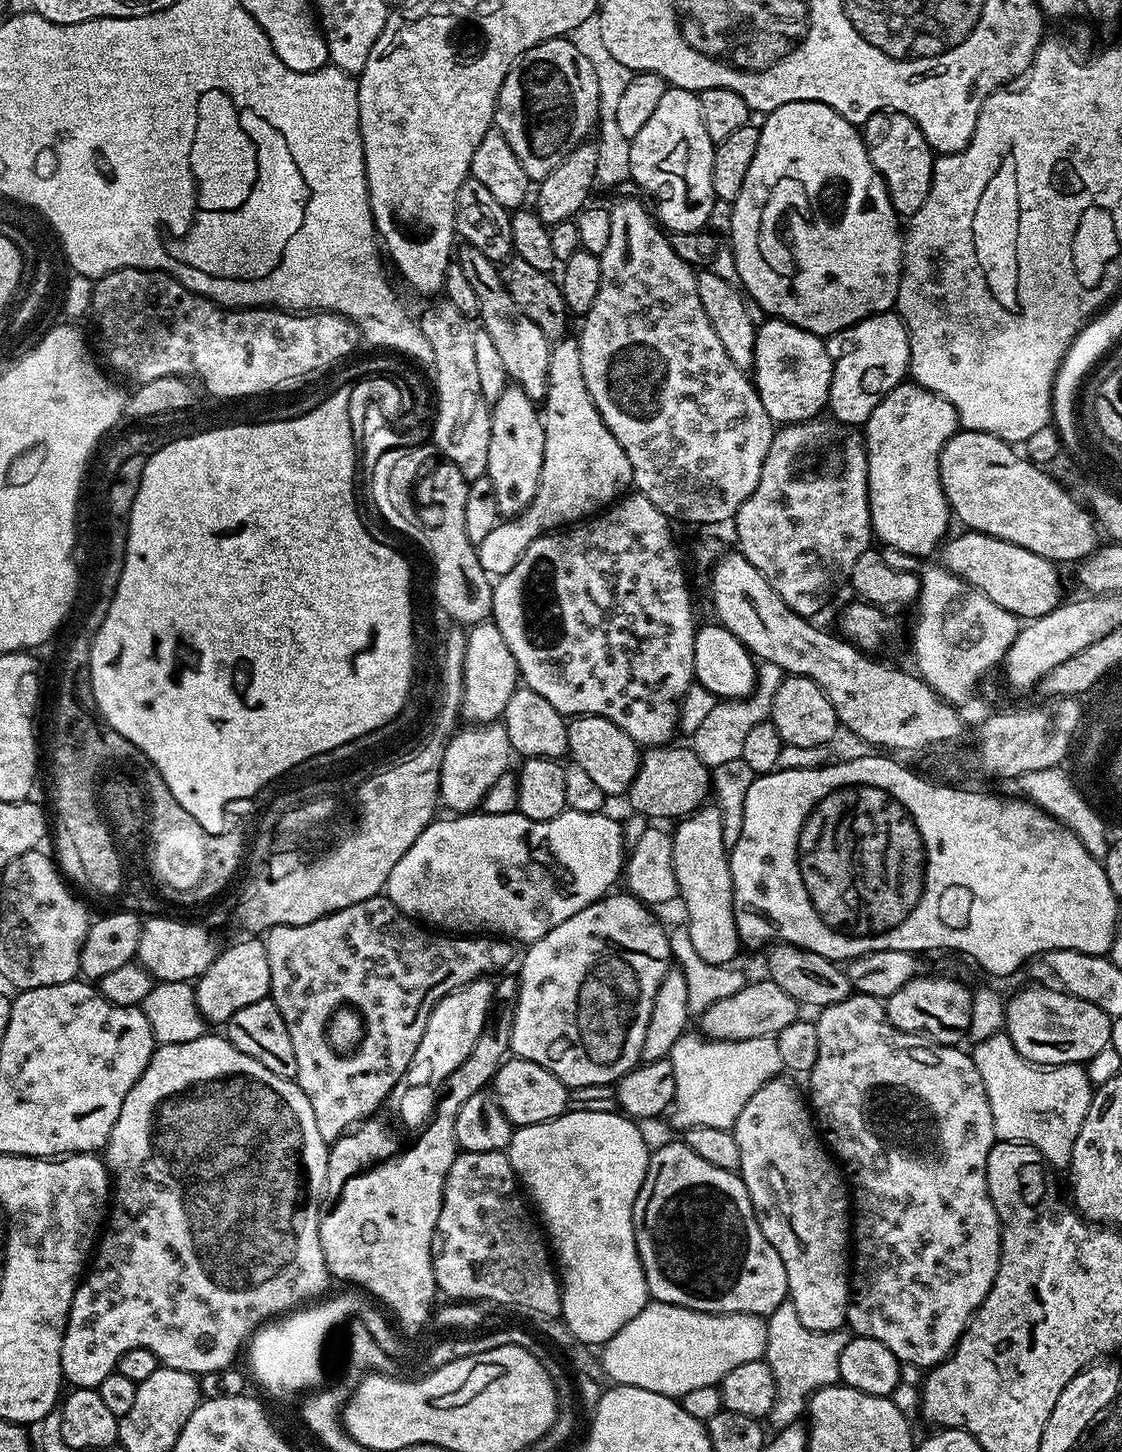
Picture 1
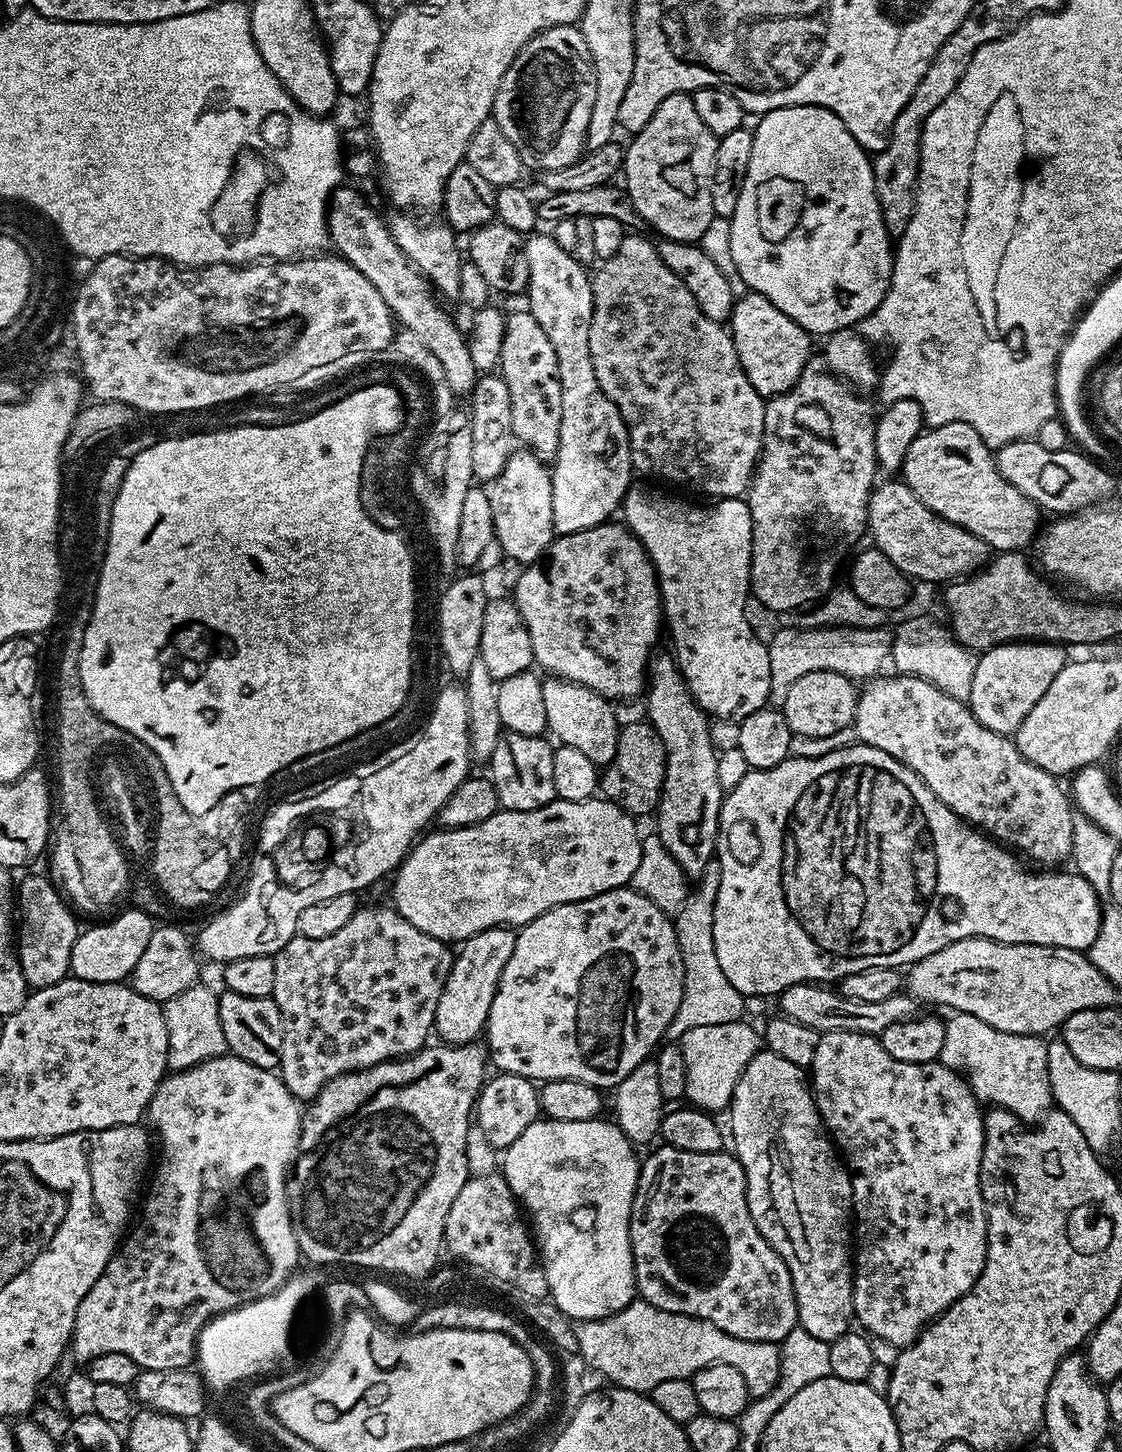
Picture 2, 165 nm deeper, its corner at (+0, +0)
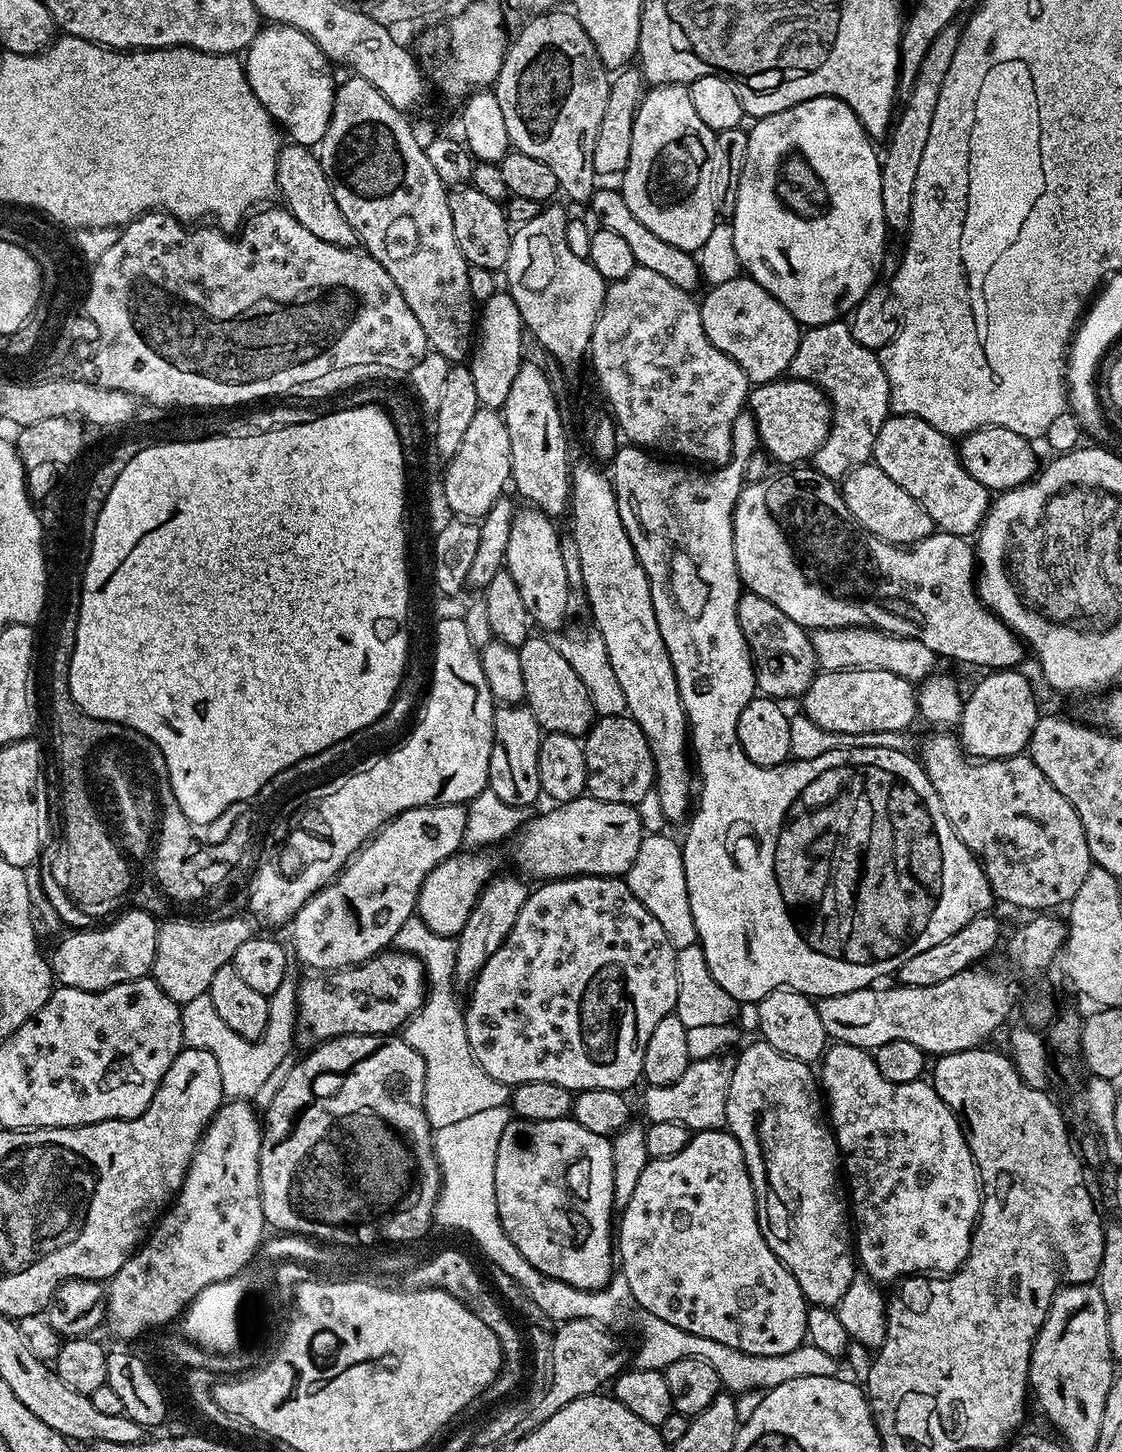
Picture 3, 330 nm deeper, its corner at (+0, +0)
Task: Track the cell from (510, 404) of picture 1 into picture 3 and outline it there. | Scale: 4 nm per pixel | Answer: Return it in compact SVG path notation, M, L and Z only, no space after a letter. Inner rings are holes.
M524 506L517 511L510 526L510 538L506 541L504 568L518 585L518 594L526 605L529 621L545 633L555 633L565 627L570 613L567 604L566 571L563 569L561 533L556 530L553 517L537 508Z

